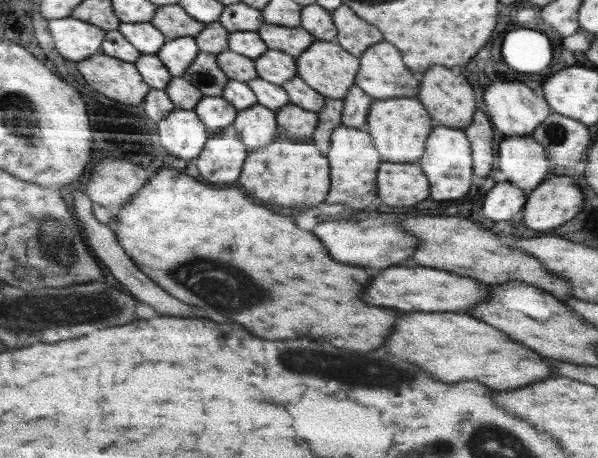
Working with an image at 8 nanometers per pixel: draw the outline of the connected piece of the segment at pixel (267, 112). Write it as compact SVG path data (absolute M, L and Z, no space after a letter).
M262 104L238 111L233 126L249 151L267 147L277 138L277 112Z

